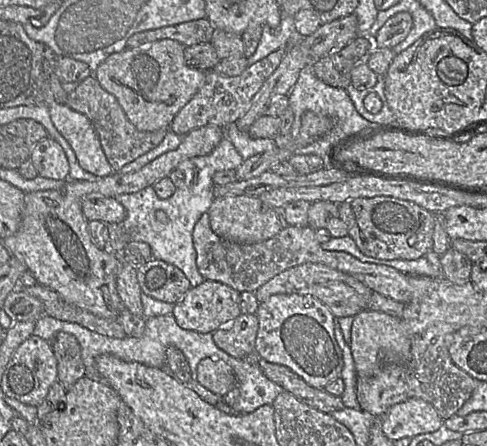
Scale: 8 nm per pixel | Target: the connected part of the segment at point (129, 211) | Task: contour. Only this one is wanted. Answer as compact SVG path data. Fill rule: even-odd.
M225 136L218 146L209 154L181 161L177 168L185 174L184 186L176 188L168 198L159 198L152 186L147 186L134 193L123 193L114 198L121 203L126 211L123 221L115 225L114 234L126 234L128 240L147 243L152 252L152 258L162 260L178 267L188 278L191 287L205 281L196 265L196 250L193 244L193 230L203 213L207 212L214 200L213 175L222 170L238 168L244 159L234 147L232 141ZM198 168L198 173L194 169ZM157 210L163 210L168 216L167 223L160 223L155 217Z

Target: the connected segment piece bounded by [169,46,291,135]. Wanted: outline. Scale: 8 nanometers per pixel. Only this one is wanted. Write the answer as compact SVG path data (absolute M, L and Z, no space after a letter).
M285 46L270 53L262 60L249 65L237 76L221 75L213 70L205 71L204 84L193 98L178 112L169 129L178 135L185 135L193 129L207 125L217 125L225 128L235 123L248 111L255 94L277 69L290 49Z

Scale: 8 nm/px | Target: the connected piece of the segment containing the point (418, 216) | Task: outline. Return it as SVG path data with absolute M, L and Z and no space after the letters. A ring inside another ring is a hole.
M389 196L360 197L338 204L338 217L346 224L348 235L366 256L382 260L416 260L425 256L433 248L435 214L414 202Z

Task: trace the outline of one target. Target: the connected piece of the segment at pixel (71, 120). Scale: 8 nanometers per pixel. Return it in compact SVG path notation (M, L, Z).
M52 103L48 105L48 108L51 121L70 144L81 168L97 177L112 174L112 167L102 149L98 134L88 117L80 112L72 110L67 104Z

